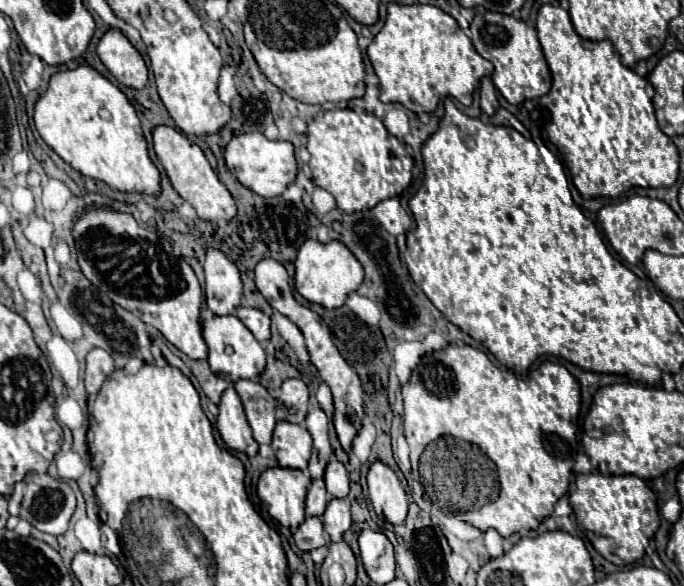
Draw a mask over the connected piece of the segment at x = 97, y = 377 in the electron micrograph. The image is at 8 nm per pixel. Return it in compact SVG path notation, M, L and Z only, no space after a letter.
M93 349L87 355L87 369L85 369L85 389L91 397L99 393L103 381L107 379L107 373L115 371L115 363L111 355L103 349Z

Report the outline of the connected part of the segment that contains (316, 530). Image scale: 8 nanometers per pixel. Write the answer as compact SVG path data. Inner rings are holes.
M305 517L305 521L295 529L293 539L301 551L311 551L327 543L327 535L321 517Z

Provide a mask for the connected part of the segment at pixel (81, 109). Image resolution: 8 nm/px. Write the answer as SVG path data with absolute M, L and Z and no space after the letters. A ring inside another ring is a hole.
M81 63L75 69L67 69L67 71L59 71L51 75L49 87L45 89L45 93L41 93L41 97L35 103L33 121L43 141L79 173L99 179L119 191L129 191L129 193L141 191L149 195L159 195L159 171L147 155L147 141L143 137L141 123L133 105L129 103L129 99L123 95L123 91L117 85L113 85L107 77L103 77L91 65ZM99 109L107 109L111 117L103 119L99 115Z

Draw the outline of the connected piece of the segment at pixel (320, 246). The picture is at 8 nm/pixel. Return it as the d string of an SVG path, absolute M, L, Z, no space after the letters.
M307 239L295 259L295 289L311 303L319 303L327 309L337 309L347 301L347 295L355 291L363 281L363 267L359 259L341 241L321 243Z

